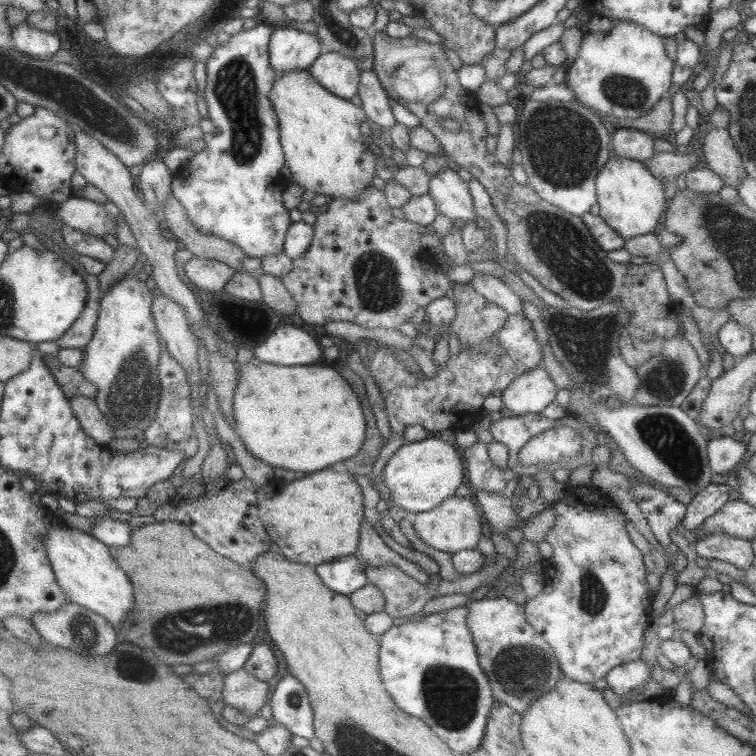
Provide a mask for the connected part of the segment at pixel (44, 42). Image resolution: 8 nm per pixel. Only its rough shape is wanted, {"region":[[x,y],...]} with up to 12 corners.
{"region":[[14,26],[15,48],[37,60],[49,60],[60,50],[57,33]]}

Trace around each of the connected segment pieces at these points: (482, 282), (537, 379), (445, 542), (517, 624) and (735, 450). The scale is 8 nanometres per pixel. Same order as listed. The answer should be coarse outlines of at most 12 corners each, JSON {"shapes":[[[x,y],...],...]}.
{"shapes":[[[475,272],[471,285],[509,315],[523,313],[510,285]],[[544,363],[500,392],[516,416],[540,413],[558,387]],[[453,495],[413,514],[426,545],[453,555],[474,549],[482,513],[473,498]],[[505,596],[470,604],[495,700],[524,714],[565,678]],[[739,436],[708,441],[712,473],[726,475],[744,459]]]}

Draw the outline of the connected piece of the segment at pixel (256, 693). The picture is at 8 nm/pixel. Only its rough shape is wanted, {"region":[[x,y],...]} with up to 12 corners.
{"region":[[243,668],[225,676],[225,703],[259,716],[270,684]]}

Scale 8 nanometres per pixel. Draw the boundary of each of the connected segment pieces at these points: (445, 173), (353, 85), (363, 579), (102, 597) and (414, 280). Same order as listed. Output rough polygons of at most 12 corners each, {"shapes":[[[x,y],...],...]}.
{"shapes":[[[451,166],[429,193],[454,222],[477,218],[468,183]],[[324,52],[310,75],[349,100],[359,91],[361,70],[340,52]],[[354,554],[315,571],[330,590],[351,595],[368,584],[367,562]],[[56,523],[43,543],[69,601],[117,632],[132,584],[108,545]],[[383,190],[337,198],[279,278],[304,322],[399,330],[454,283]]]}

